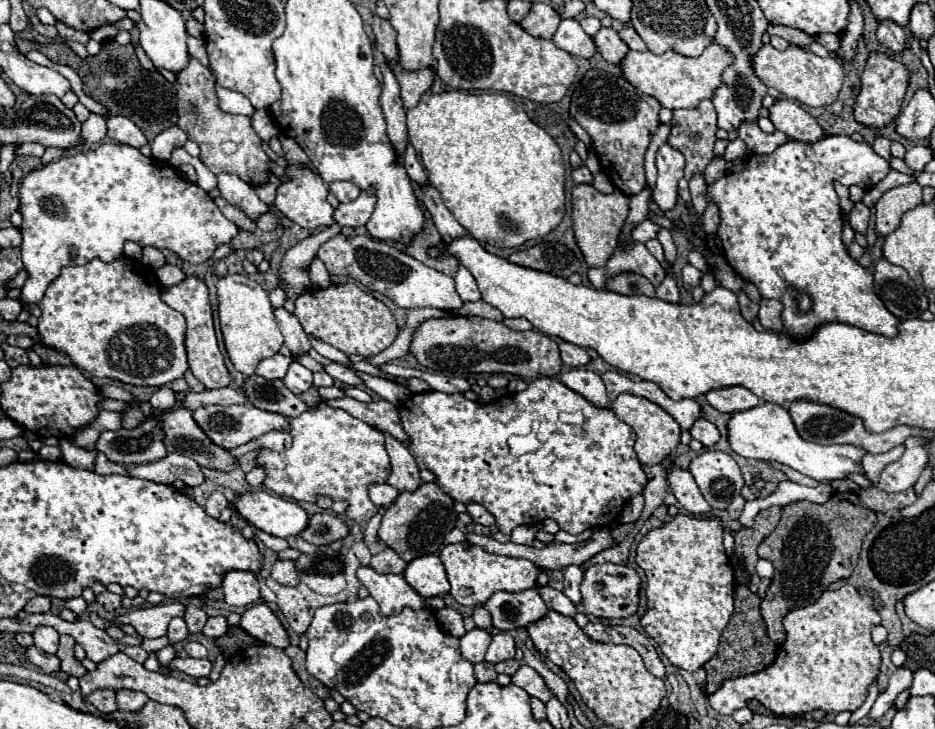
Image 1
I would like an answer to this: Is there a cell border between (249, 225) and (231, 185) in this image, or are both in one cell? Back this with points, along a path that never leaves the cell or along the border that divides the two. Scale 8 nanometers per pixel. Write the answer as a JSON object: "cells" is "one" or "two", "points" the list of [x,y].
{"cells":"two","points":[[221,196],[229,204],[233,204],[233,206],[243,210],[251,220],[256,221]]}

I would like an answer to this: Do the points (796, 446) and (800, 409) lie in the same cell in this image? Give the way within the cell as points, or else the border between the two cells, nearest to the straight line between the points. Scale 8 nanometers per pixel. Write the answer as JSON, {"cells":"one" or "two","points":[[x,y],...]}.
{"cells":"two","points":[[787,406],[797,432],[803,440],[822,445],[854,444],[863,447],[868,453]]}

